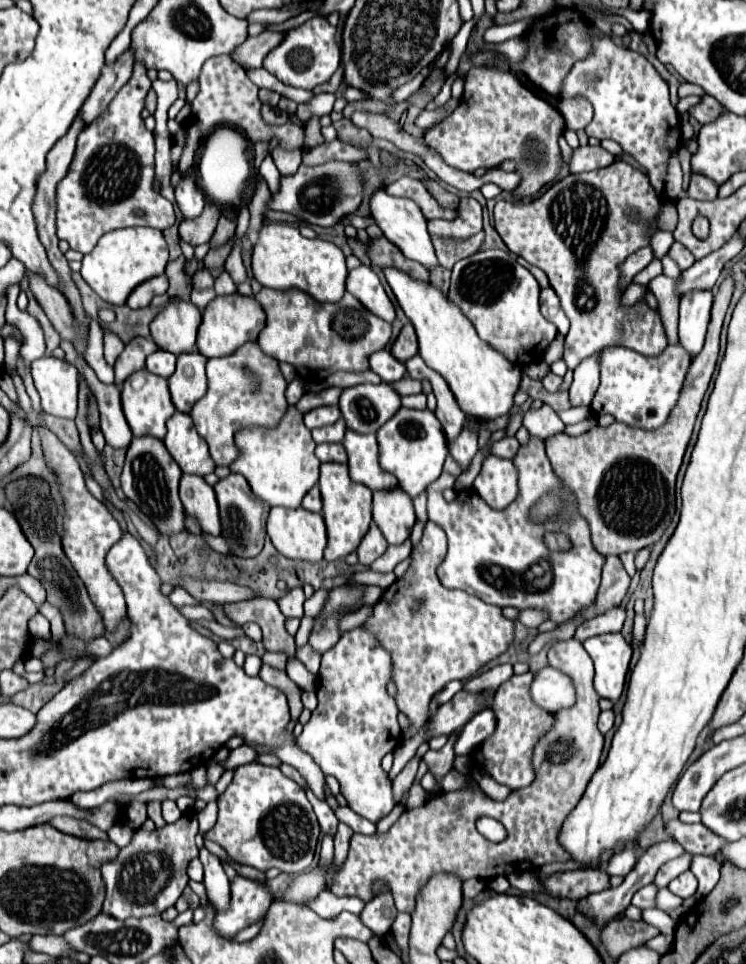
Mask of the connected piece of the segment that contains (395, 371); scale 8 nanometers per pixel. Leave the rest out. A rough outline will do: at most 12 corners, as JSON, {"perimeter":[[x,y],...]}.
{"perimeter":[[389,350],[369,356],[371,370],[387,384],[401,380],[403,362]]}

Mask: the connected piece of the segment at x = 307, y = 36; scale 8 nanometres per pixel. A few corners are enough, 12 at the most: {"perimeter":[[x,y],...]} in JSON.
{"perimeter":[[315,16],[263,60],[283,84],[313,90],[341,62],[337,28]]}

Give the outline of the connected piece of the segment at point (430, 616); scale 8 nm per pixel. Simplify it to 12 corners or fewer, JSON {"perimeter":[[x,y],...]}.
{"perimeter":[[427,522],[411,568],[367,620],[393,656],[395,700],[427,722],[435,692],[514,641],[514,622],[435,568]]}

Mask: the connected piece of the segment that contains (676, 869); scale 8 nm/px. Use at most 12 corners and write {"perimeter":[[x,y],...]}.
{"perimeter":[[691,854],[669,860],[659,868],[653,884],[667,888],[673,878],[689,870]]}

